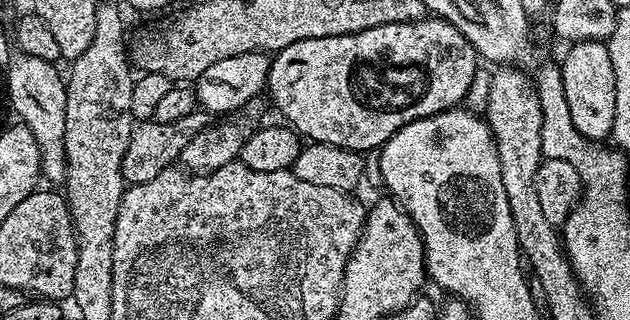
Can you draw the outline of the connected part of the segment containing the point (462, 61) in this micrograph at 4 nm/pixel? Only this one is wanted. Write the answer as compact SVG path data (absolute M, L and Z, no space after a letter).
M425 18L374 26L358 34L294 42L272 56L266 92L272 95L277 110L301 137L313 144L342 146L368 154L371 148L383 148L402 126L457 107L467 97L477 71L478 57L466 37L450 22Z

